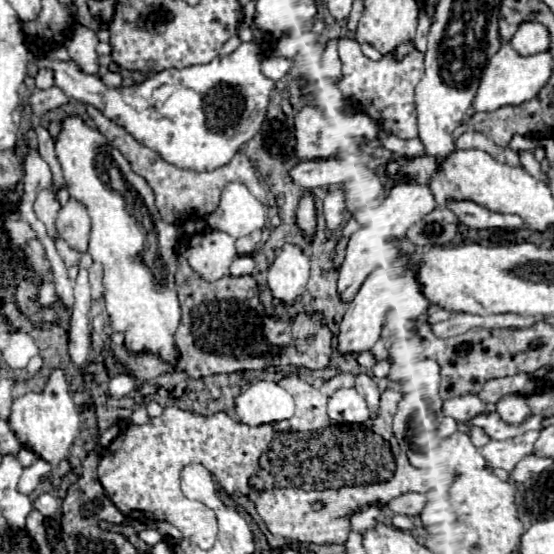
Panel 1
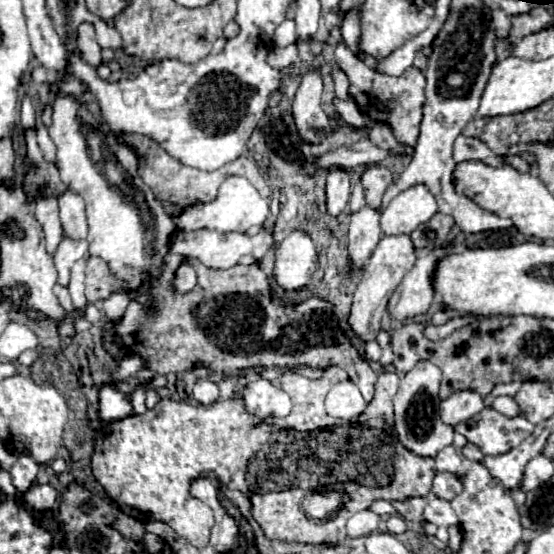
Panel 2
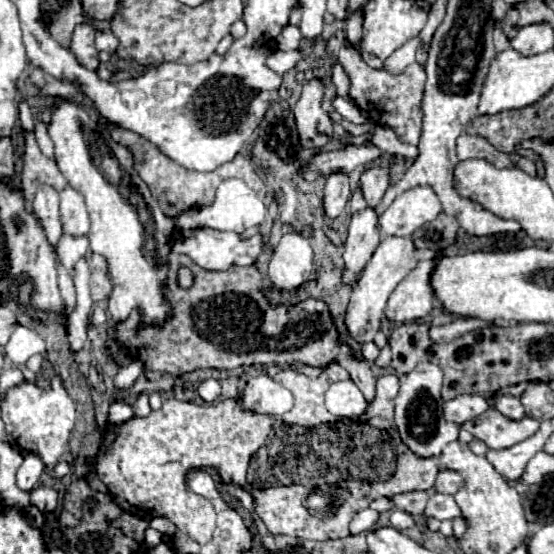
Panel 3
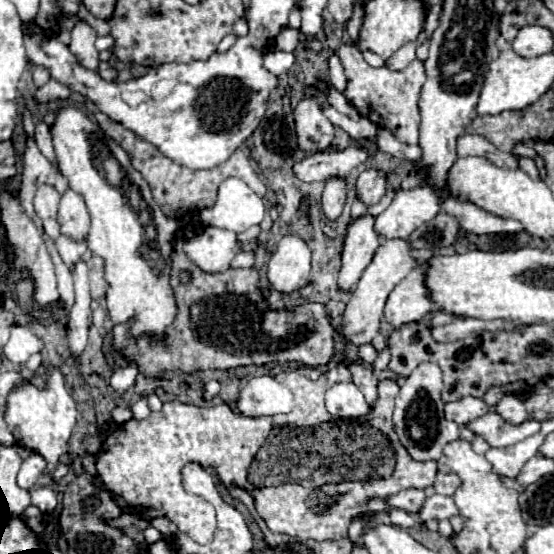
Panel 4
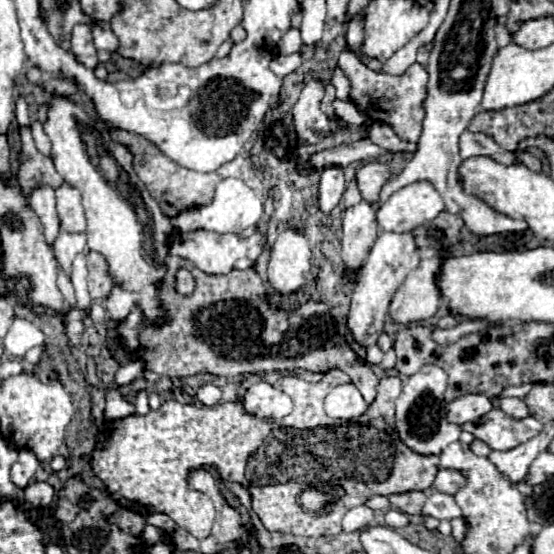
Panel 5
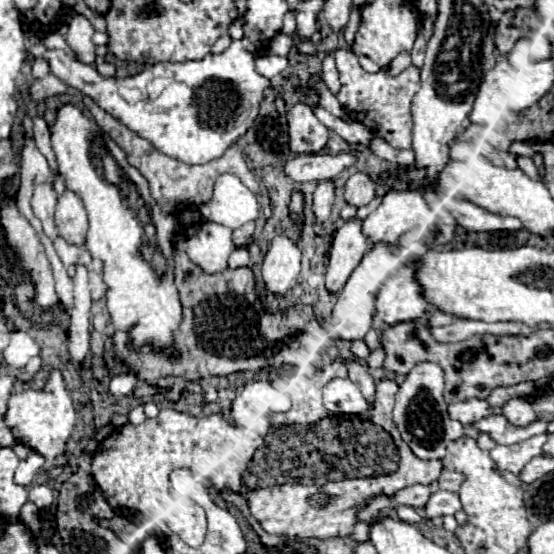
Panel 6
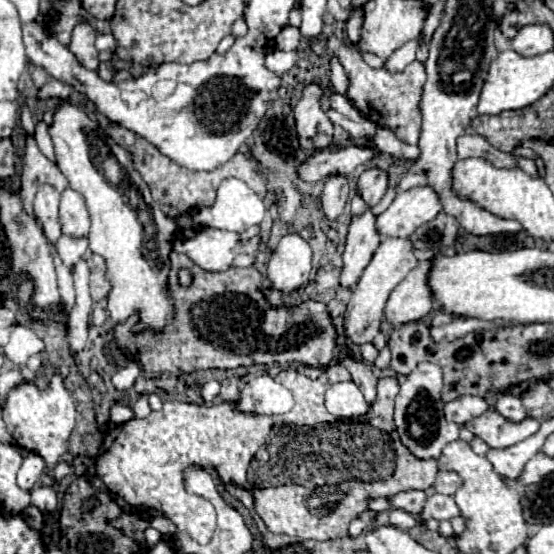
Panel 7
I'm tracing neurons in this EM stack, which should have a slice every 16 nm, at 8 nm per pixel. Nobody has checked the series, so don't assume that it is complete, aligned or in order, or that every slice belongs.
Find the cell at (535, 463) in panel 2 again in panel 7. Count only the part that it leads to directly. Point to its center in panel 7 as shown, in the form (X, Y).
(536, 468)

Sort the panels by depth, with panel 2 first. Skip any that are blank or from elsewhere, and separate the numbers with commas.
2, 5, 3, 7, 4, 6, 1

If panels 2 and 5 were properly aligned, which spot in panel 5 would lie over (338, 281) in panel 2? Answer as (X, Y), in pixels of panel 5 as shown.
(334, 280)

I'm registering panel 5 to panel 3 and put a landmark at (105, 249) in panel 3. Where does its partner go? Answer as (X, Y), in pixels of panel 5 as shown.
(102, 248)

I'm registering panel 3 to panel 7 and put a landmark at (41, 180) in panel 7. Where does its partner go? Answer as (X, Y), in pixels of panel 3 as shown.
(41, 180)

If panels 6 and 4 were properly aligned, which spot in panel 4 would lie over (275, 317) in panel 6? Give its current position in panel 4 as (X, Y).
(280, 316)

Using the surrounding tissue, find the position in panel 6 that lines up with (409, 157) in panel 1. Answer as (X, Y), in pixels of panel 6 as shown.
(401, 166)

